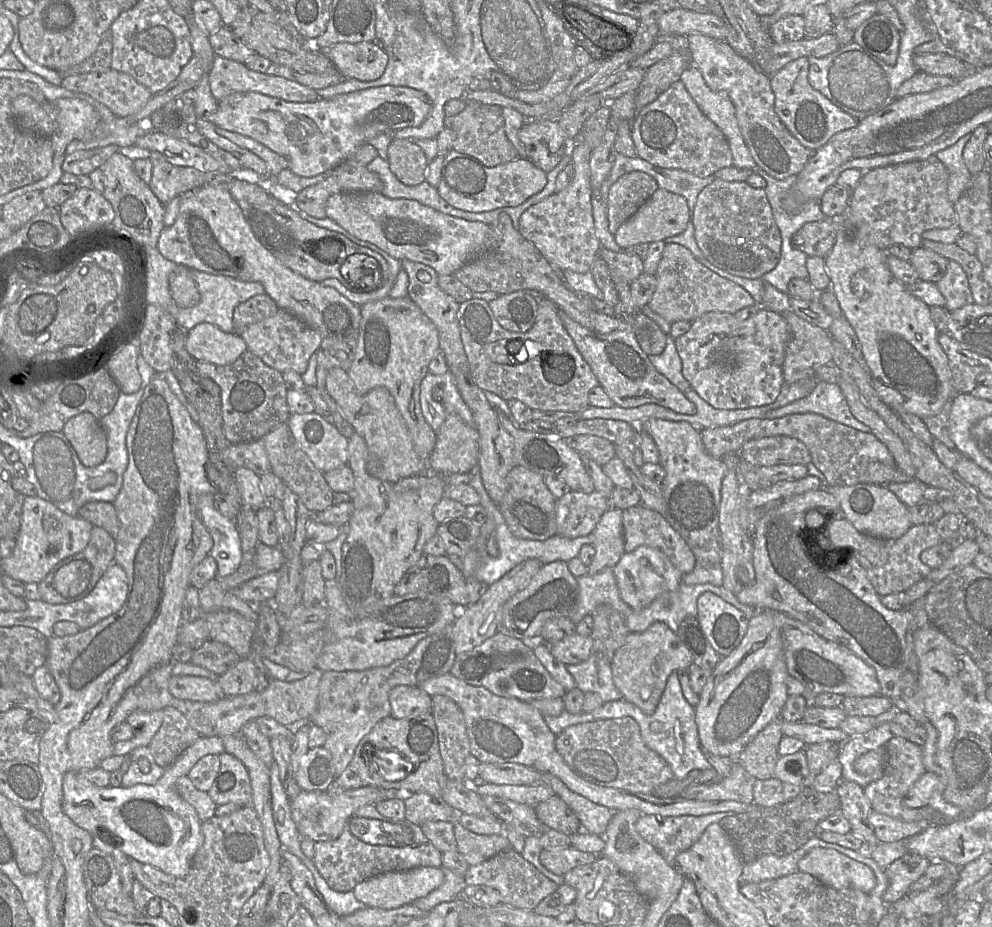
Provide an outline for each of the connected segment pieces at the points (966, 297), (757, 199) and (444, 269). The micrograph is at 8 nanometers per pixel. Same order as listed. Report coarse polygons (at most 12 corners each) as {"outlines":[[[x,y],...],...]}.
{"outlines":[[[949,260],[936,285],[950,312],[974,302],[967,275]],[[716,178],[695,240],[730,274],[774,269],[781,234],[765,190]],[[378,192],[326,217],[397,260],[454,275],[495,246],[489,225]]]}

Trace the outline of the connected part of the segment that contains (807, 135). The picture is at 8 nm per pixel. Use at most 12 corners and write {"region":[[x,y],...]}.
{"region":[[807,57],[770,77],[774,110],[806,148],[859,120],[808,81]]}

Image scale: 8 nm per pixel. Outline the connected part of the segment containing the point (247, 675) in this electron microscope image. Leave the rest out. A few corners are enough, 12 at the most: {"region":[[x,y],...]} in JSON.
{"region":[[240,660],[216,683],[223,697],[255,690],[258,668]]}

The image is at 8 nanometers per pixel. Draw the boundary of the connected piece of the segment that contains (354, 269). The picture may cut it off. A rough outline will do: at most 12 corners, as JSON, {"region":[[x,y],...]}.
{"region":[[365,254],[350,255],[340,273],[356,293],[384,285],[388,271]]}

